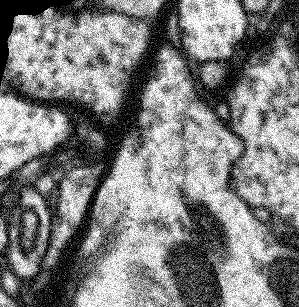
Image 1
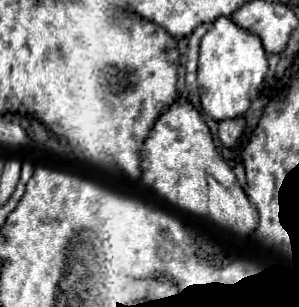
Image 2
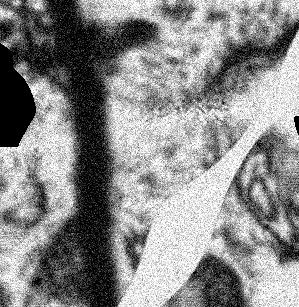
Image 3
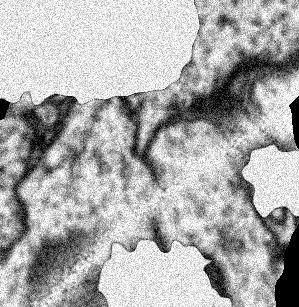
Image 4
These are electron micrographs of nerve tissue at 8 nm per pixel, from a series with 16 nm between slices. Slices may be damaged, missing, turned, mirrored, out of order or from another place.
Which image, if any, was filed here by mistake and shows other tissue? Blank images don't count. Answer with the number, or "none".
none

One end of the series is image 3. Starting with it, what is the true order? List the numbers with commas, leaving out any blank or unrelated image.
3, 4, 2, 1

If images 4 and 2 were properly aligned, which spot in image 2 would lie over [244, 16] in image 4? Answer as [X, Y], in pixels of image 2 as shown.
[38, 39]

